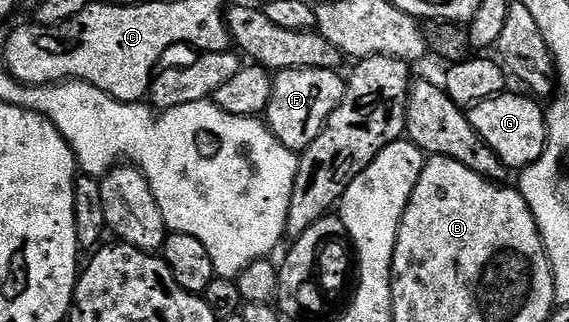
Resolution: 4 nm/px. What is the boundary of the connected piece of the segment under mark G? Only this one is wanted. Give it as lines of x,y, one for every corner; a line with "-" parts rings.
504,90
498,96
490,96
488,100
481,100
472,104
467,117
477,130
480,138
490,146
493,154
501,158
501,162
509,170
522,170
529,167
545,150
547,141
547,117
545,108
538,99
530,95
518,96
512,90

